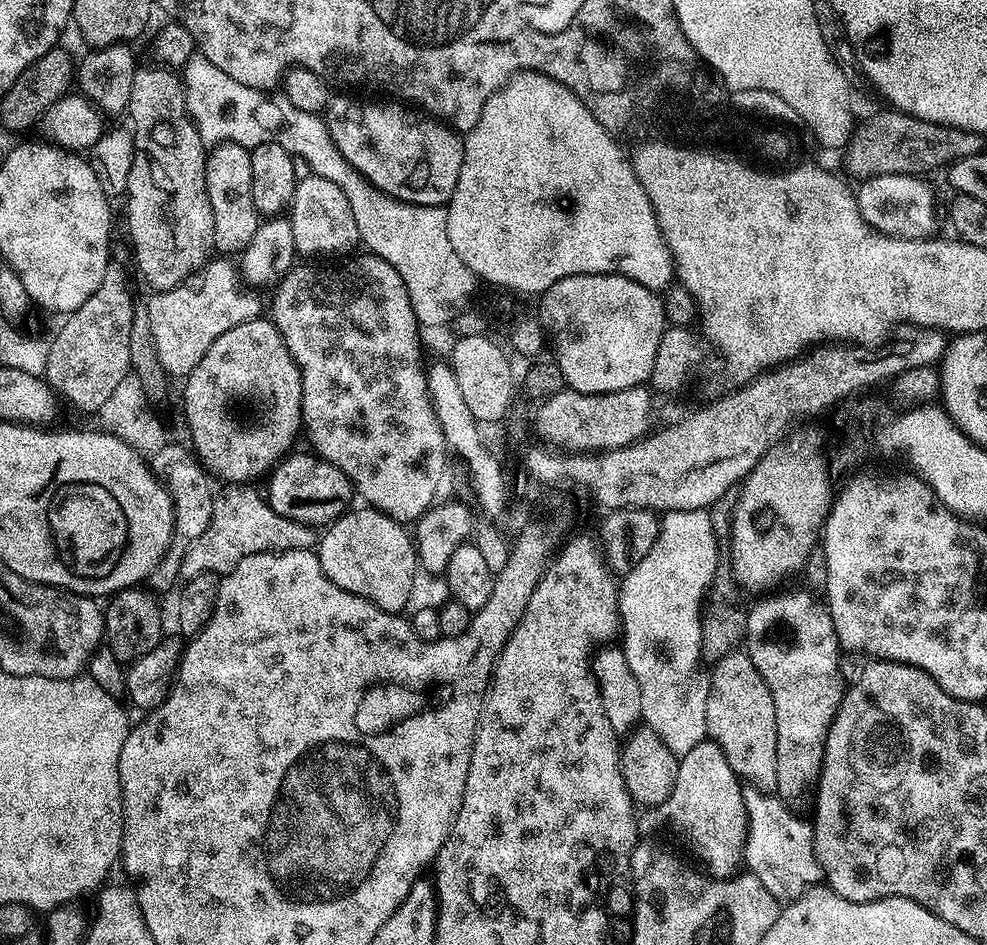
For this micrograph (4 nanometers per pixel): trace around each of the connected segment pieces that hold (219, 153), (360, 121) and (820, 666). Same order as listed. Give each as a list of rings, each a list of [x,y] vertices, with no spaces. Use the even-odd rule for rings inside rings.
[[[237,144],[217,145],[206,156],[206,194],[210,198],[210,206],[214,210],[214,248],[220,254],[232,254],[228,252],[243,253],[245,246],[254,238],[258,230],[262,214],[254,206],[254,190],[250,187],[250,158],[249,149]]]
[[[333,95],[322,115],[330,138],[334,140],[334,146],[338,148],[342,158],[346,158],[346,162],[379,192],[407,204],[447,205],[454,194],[454,186],[458,186],[458,174],[462,170],[463,139],[449,125],[423,111],[413,110],[400,102],[384,103],[388,104],[363,104],[362,101],[351,100],[348,96]]]
[[[792,588],[789,592],[764,596],[756,605],[753,603],[749,607],[746,651],[758,674],[762,674],[766,686],[770,686],[770,698],[774,698],[778,722],[778,786],[775,795],[789,808],[800,810],[807,800],[809,803],[816,795],[824,761],[824,743],[834,722],[834,714],[844,697],[846,679],[840,673],[840,639],[836,636],[827,607],[821,601],[819,604],[810,593]]]

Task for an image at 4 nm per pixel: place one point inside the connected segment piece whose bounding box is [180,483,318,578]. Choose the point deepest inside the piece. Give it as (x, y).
(243, 523)

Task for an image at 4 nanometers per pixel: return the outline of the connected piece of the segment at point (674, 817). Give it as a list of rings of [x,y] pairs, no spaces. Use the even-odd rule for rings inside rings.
[[[707,738],[698,742],[690,754],[679,757],[679,761],[674,790],[670,790],[670,798],[666,798],[664,804],[651,809],[652,820],[656,824],[669,820],[673,830],[684,835],[685,842],[701,860],[699,863],[706,869],[707,875],[727,878],[741,867],[744,843],[748,837],[742,781],[730,762],[726,762],[726,754],[722,754],[719,746]]]

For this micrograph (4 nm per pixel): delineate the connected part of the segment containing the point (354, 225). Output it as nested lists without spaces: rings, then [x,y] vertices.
[[[311,174],[301,175],[296,182],[287,217],[290,226],[294,226],[294,246],[301,257],[344,258],[355,253],[360,244],[358,222],[354,222],[354,214],[350,211],[350,202],[346,202],[346,194],[342,194],[342,190],[334,186],[334,182],[326,182],[326,178]]]

